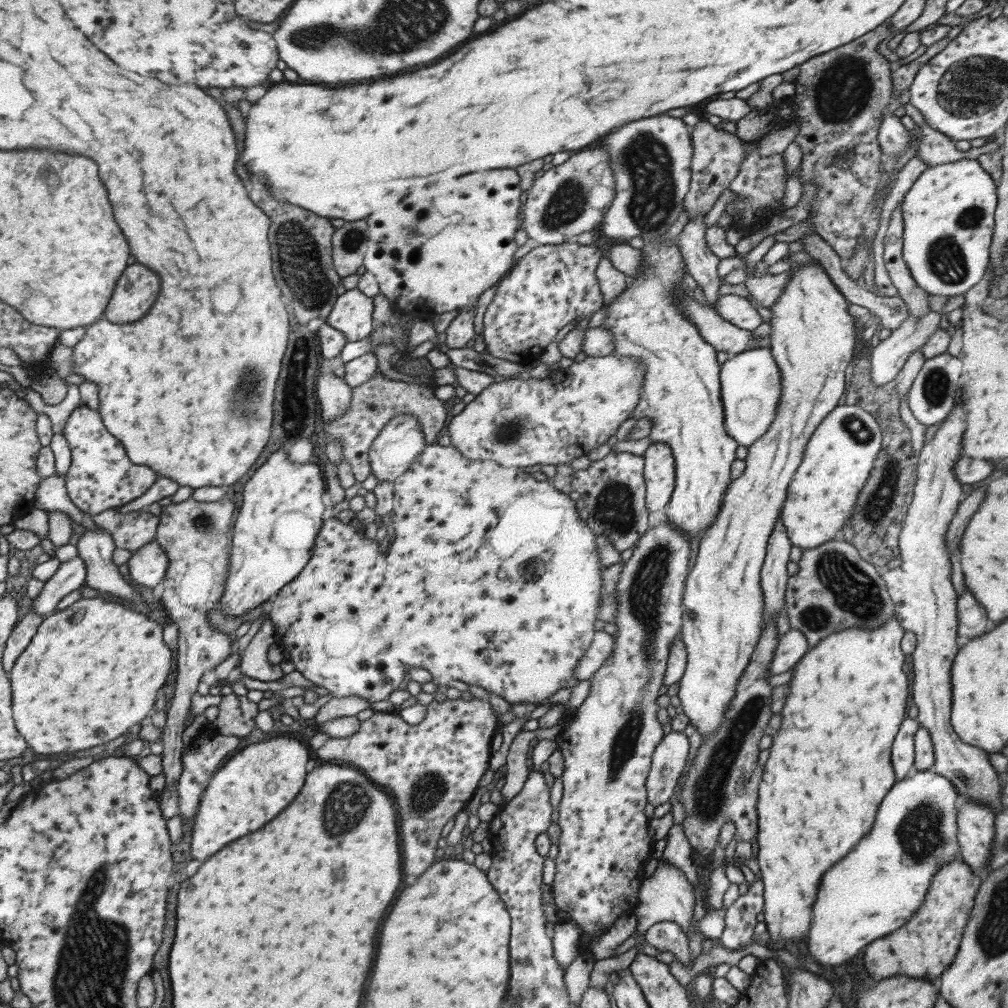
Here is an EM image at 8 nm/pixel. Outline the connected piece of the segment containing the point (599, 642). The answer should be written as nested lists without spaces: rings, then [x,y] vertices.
[[[596,631],[590,646],[576,665],[573,677],[576,680],[588,680],[612,654],[614,637],[606,631]]]

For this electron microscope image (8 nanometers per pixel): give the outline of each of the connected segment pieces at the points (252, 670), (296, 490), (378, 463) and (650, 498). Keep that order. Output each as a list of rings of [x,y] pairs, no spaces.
[[[268,616],[243,651],[239,668],[244,676],[250,676],[250,678],[256,678],[262,682],[275,681],[284,676],[280,666],[273,665],[266,658],[270,644],[275,641],[278,641],[278,635]]]
[[[278,450],[260,466],[244,486],[244,498],[230,542],[230,567],[225,582],[224,594],[220,597],[218,608],[228,608],[228,614],[242,616],[264,603],[268,604],[274,594],[278,594],[291,583],[312,559],[316,537],[324,520],[322,494],[327,486],[320,463],[290,463],[287,453]]]
[[[398,414],[382,432],[374,439],[370,447],[369,463],[371,474],[378,478],[379,482],[389,480],[393,482],[401,474],[404,474],[410,465],[420,456],[420,453],[427,447],[425,436],[420,427],[420,421],[414,414]]]
[[[664,442],[652,443],[643,457],[646,508],[649,512],[658,512],[670,502],[675,487],[675,458]]]

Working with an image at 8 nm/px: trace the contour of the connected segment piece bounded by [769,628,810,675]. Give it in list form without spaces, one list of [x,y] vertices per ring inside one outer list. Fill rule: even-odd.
[[[791,628],[779,638],[770,666],[771,674],[782,674],[796,666],[809,651],[808,639],[799,630]]]

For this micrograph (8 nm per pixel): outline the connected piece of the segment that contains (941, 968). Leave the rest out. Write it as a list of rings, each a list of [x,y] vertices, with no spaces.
[[[952,859],[933,876],[922,908],[902,927],[864,948],[865,968],[874,981],[904,975],[932,982],[940,978],[955,959],[963,932],[980,888],[982,878],[975,875],[964,859]]]

